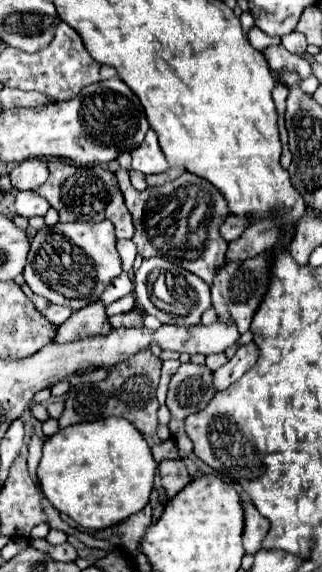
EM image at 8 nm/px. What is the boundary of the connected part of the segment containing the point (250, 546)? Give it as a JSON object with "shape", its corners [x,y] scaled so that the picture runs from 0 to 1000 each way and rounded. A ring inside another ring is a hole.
{"shape":[[[761,878],[761,934],[755,934],[761,965],[798,969],[811,962],[829,930],[835,930],[835,909],[823,909],[786,881]]]}

